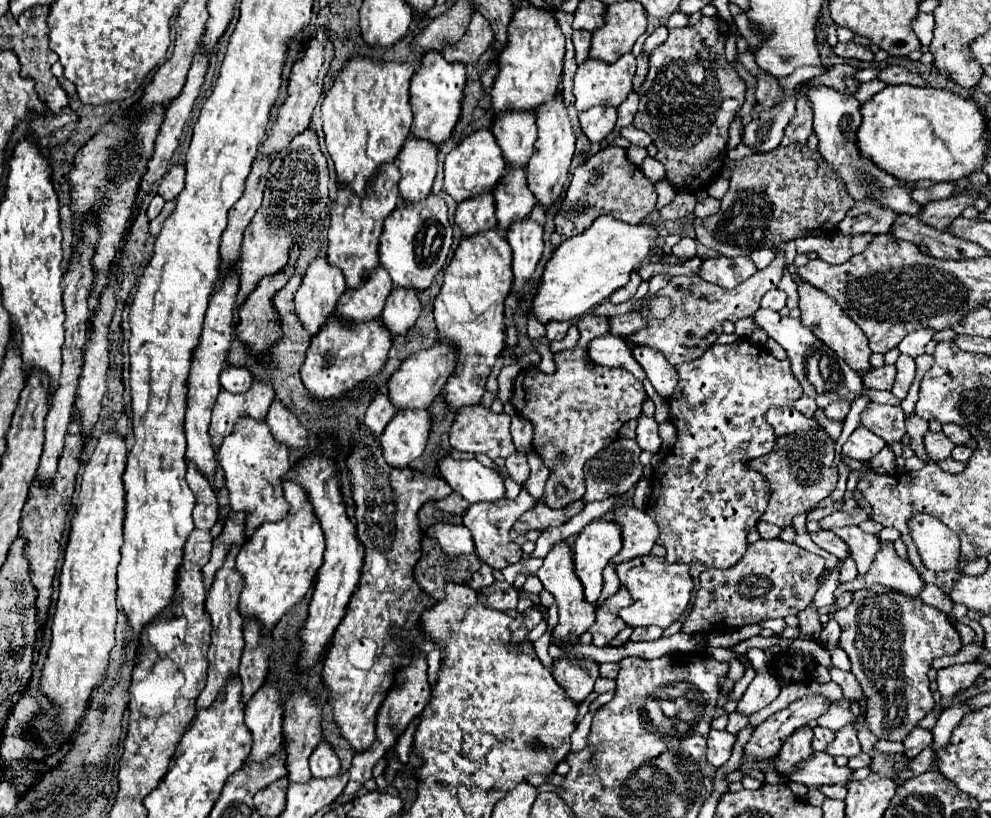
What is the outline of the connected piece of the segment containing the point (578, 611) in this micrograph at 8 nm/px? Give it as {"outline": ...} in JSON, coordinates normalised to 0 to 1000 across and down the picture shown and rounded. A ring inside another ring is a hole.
{"outline":[[[563,664],[555,676],[553,681],[549,683],[549,691],[543,696],[543,708],[547,710],[549,720],[555,722],[561,732],[561,740],[563,740],[563,764],[559,767],[557,771],[557,781],[559,781],[559,789],[563,786],[569,786],[569,789],[577,789],[577,786],[583,786],[585,776],[591,774],[597,762],[599,762],[599,740],[591,737],[587,732],[587,713],[583,713],[583,705],[579,703],[579,686],[577,686],[577,674],[573,669],[573,664]]]}

